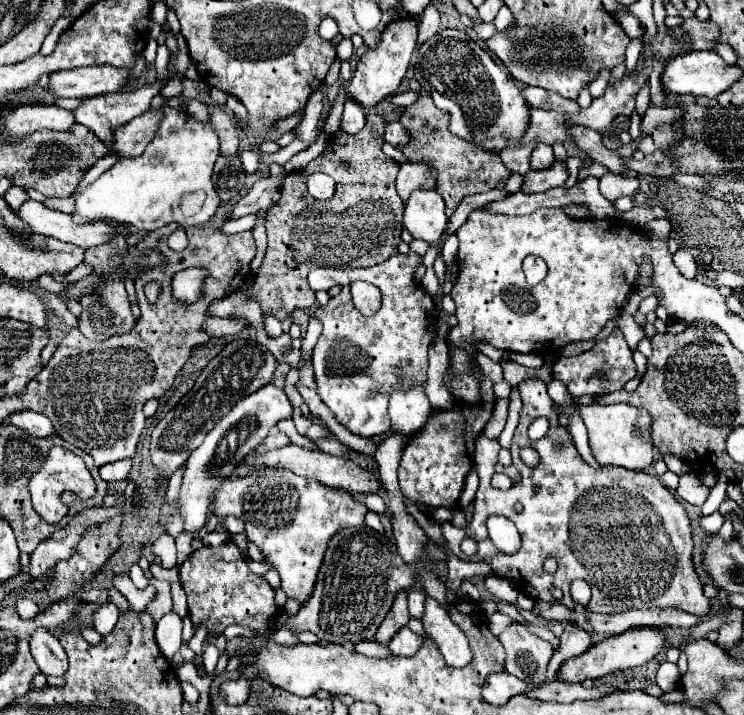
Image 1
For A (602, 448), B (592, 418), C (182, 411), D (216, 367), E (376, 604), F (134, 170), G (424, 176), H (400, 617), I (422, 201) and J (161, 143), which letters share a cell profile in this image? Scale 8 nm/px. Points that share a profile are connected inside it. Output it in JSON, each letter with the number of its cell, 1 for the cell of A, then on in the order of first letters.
{"A":1,"B":1,"C":2,"D":2,"E":3,"F":4,"G":5,"H":6,"I":7,"J":4}

